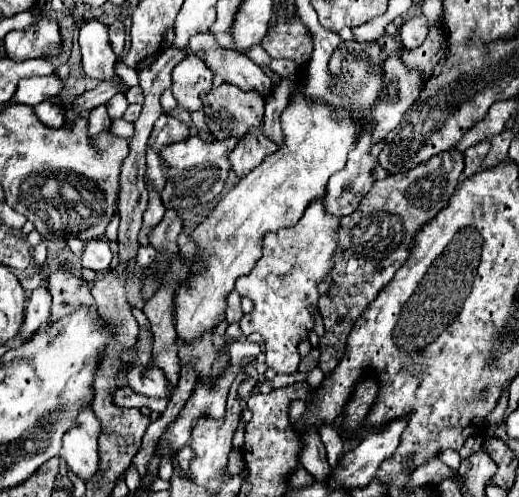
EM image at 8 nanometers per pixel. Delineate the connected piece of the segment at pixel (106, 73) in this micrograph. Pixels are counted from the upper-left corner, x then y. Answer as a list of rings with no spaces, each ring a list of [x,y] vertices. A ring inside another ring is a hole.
[[[90,20],[80,28],[80,52],[82,52],[82,70],[86,76],[96,80],[112,80],[122,84],[114,74],[116,54],[108,42],[108,28],[98,20]]]

